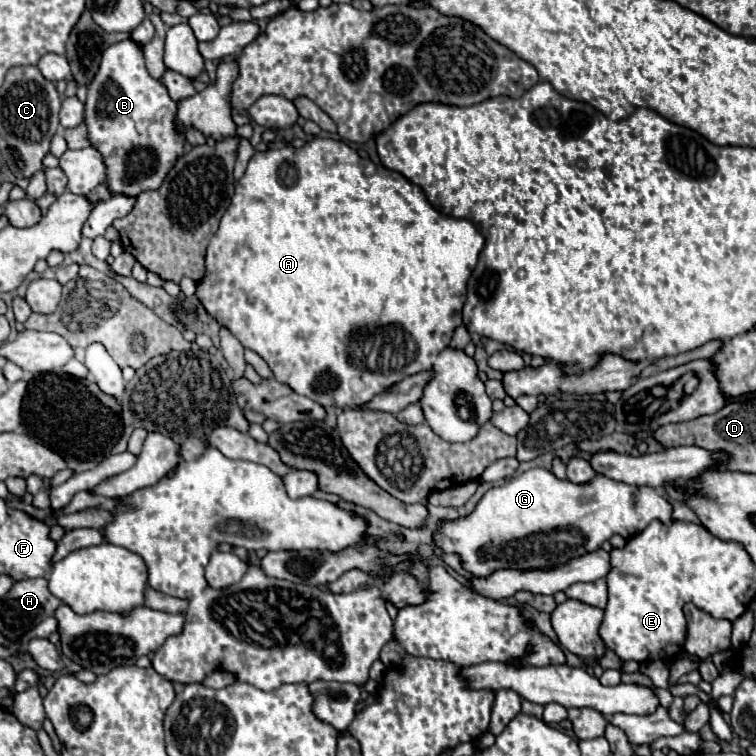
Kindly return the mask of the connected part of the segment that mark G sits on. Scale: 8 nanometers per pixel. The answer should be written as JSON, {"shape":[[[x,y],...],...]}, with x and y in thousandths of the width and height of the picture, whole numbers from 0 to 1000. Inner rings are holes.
{"shape":[[[712,618],[661,644],[646,647],[619,684],[585,694],[577,718],[587,731],[603,731],[611,750],[627,761],[646,761],[664,750],[717,753],[780,731],[812,705],[831,713],[865,687],[886,692],[886,679],[889,671],[881,657],[873,657],[860,644],[828,642],[799,628],[788,628],[783,639],[759,642]],[[664,726],[675,726],[672,739],[664,734]]]}

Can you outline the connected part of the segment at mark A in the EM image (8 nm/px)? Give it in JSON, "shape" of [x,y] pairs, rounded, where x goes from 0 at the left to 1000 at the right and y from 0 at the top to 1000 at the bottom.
{"shape":[[[415,184],[397,197],[354,197],[341,200],[331,210],[328,224],[312,242],[312,255],[291,290],[291,300],[275,321],[272,361],[267,372],[262,372],[259,377],[259,393],[265,396],[272,414],[288,425],[288,430],[299,433],[310,446],[315,446],[323,462],[341,467],[354,480],[354,485],[362,493],[362,501],[381,509],[389,520],[423,533],[426,538],[468,541],[489,533],[497,522],[516,517],[532,501],[571,488],[577,472],[595,456],[601,435],[611,430],[616,374],[632,348],[638,327],[640,313],[619,290],[603,290],[577,279],[566,269],[561,253],[553,245],[542,242],[534,231],[526,231],[524,226],[516,226],[505,218],[495,218],[489,210],[479,210],[468,197],[463,197],[452,187]]]}

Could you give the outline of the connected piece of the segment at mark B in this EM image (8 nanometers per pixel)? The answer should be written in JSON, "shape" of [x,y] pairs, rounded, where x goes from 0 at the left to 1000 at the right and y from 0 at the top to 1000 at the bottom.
{"shape":[[[175,52],[156,54],[146,60],[135,70],[135,83],[130,91],[130,99],[124,102],[124,110],[116,115],[116,131],[114,131],[114,147],[111,160],[116,165],[116,184],[119,192],[124,192],[140,210],[140,229],[143,229],[143,247],[146,253],[153,253],[159,258],[180,261],[185,253],[212,247],[217,234],[222,231],[225,221],[233,216],[235,205],[243,197],[243,179],[233,173],[230,168],[230,149],[233,149],[233,134],[222,128],[222,120],[209,104],[201,104],[190,89],[190,73],[185,60],[180,60]]]}

